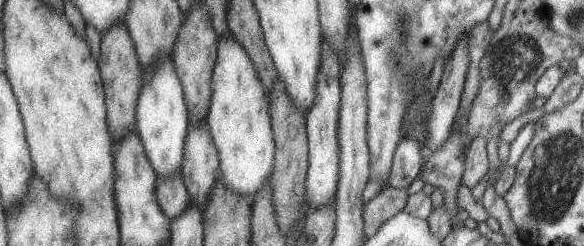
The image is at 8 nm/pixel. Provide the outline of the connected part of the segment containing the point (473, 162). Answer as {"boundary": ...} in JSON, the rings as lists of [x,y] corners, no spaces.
{"boundary":[[[474,136],[468,143],[462,173],[462,186],[464,191],[470,190],[474,185],[479,183],[485,176],[485,173],[489,171],[485,144],[485,139],[481,139],[479,136]]]}

